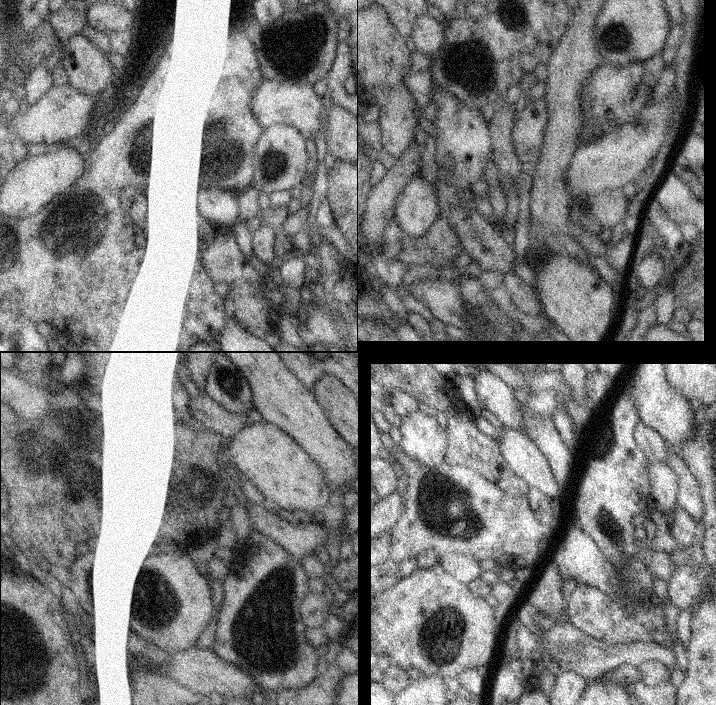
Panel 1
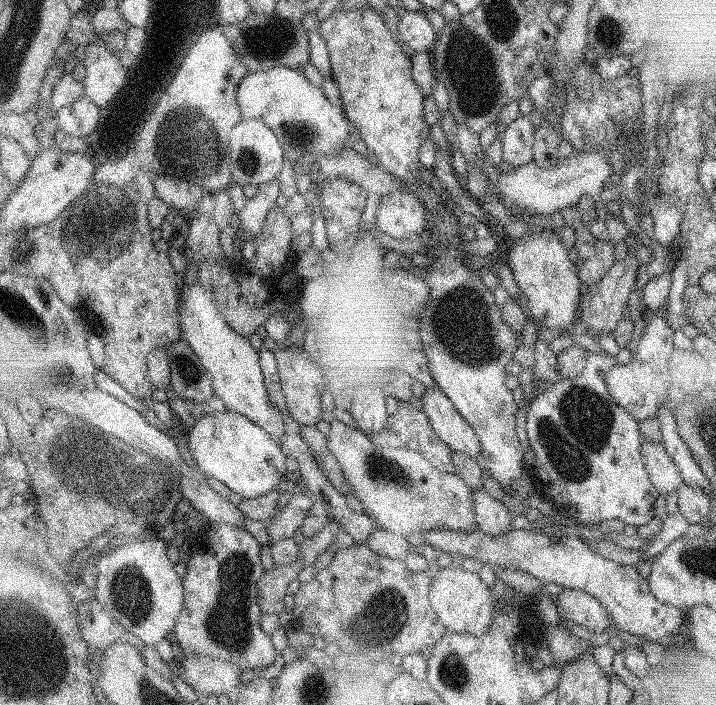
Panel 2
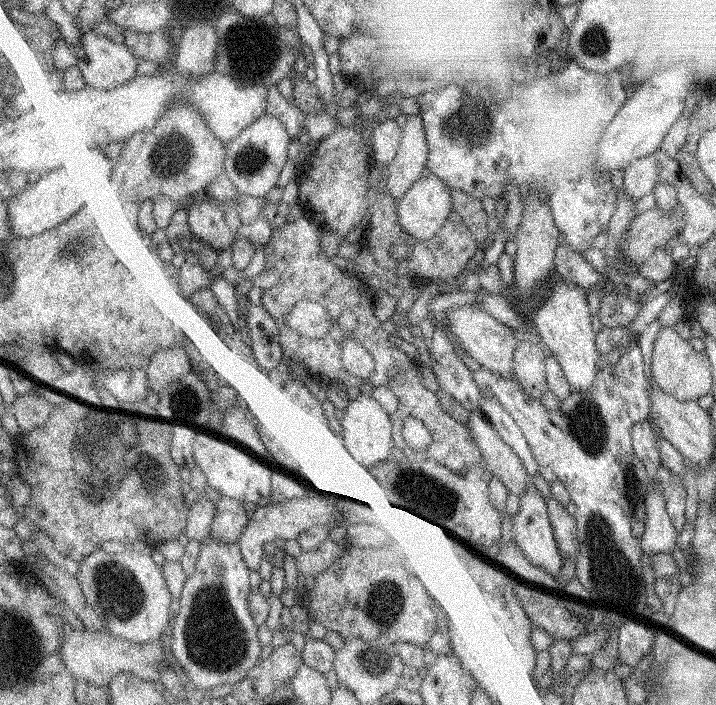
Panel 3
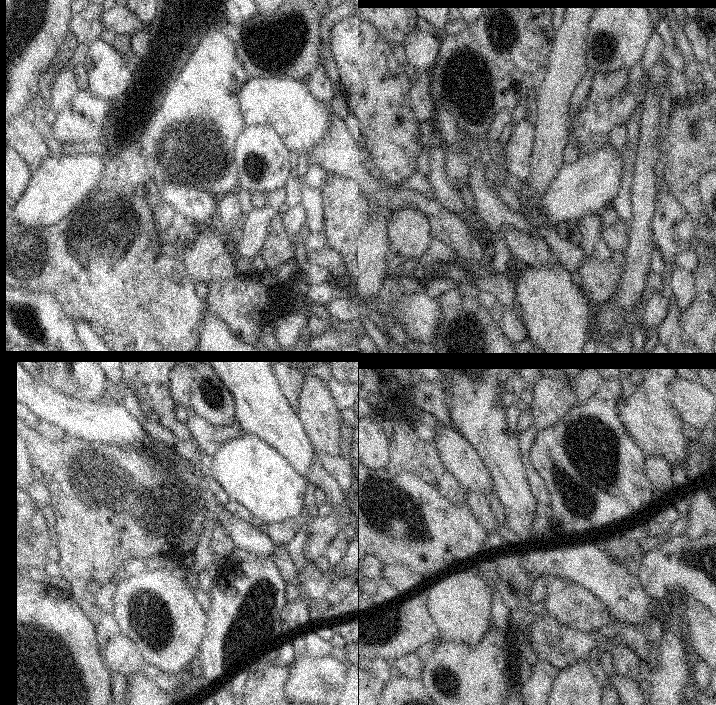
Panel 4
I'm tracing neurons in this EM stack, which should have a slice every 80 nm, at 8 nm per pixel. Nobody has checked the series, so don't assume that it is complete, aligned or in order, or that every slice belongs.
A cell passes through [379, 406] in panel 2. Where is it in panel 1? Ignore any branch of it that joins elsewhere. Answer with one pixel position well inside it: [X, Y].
[424, 439]

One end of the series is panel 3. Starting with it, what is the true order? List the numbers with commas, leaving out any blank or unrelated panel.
3, 1, 4, 2

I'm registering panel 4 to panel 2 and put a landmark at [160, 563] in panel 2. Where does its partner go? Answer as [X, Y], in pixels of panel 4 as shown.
[183, 588]

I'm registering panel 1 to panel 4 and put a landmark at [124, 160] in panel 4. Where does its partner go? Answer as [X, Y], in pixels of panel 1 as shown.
[102, 155]

